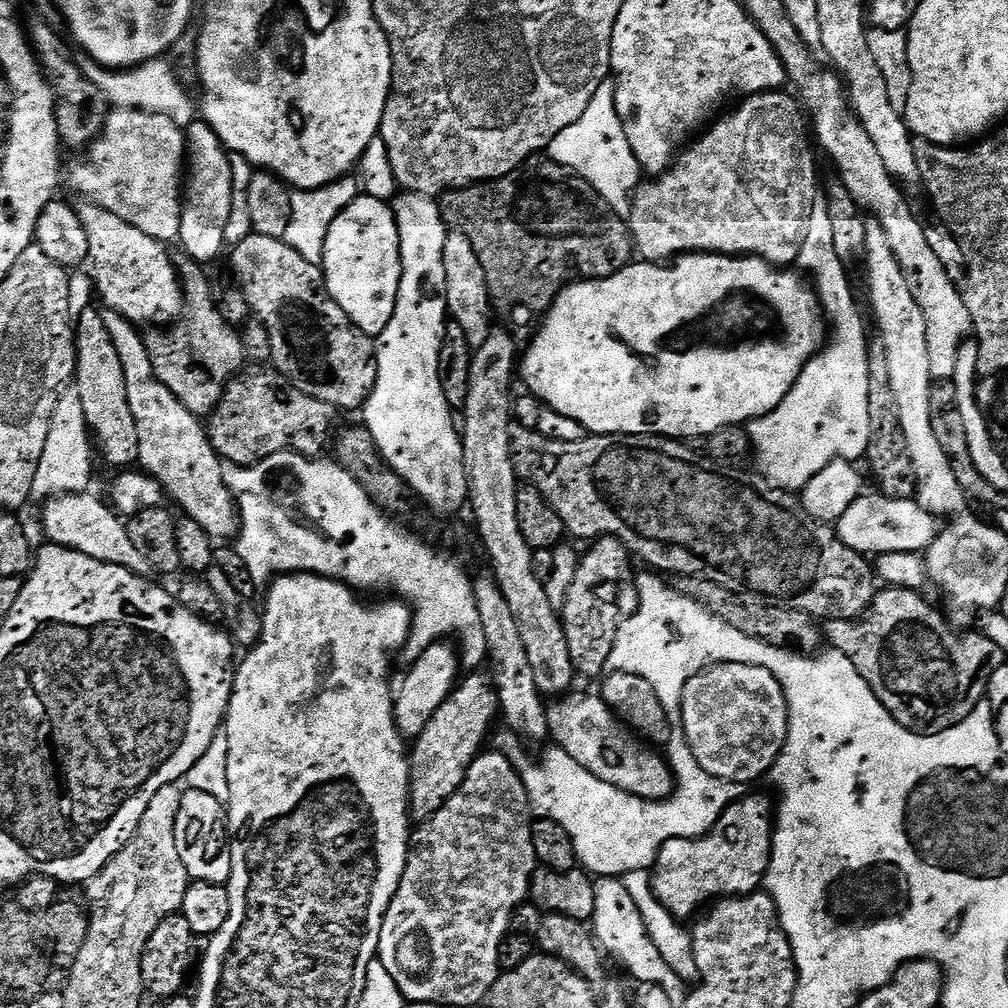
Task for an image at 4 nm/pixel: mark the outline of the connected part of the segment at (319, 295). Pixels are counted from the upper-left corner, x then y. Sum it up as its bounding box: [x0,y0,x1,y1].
[230,234,376,410]

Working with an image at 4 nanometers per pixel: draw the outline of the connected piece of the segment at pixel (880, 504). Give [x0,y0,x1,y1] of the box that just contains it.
[835,494,938,558]

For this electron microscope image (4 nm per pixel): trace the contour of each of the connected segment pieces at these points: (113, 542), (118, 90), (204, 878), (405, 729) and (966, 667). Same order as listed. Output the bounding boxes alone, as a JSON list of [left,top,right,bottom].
[[44,494,150,577],[79,58,198,126],[174,788,232,885],[392,642,462,738],[822,587,1006,736]]

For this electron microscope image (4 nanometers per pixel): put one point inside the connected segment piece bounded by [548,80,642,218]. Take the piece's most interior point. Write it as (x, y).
(596, 147)

